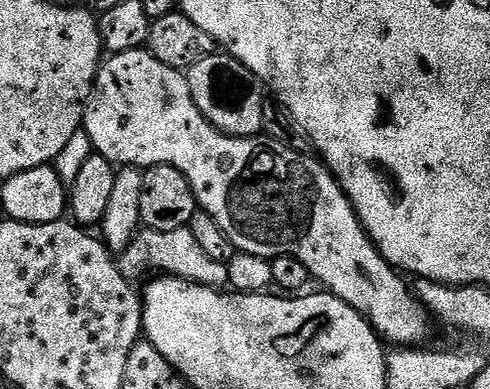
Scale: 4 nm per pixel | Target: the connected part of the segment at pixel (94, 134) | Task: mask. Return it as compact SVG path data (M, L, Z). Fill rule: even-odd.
M147 48L113 53L101 64L100 72L96 77L96 86L92 88L92 93L88 96L88 104L84 106L82 130L89 137L93 150L117 167L147 167L149 165L178 167L178 171L182 171L182 175L186 175L186 179L194 191L197 206L203 212L208 213L214 219L214 223L218 223L218 227L222 227L222 231L226 231L230 243L234 243L237 251L247 253L249 257L262 257L265 259L293 257L298 259L298 263L302 263L306 267L309 278L313 282L321 281L324 284L321 286L332 296L342 299L342 303L354 307L354 311L358 311L363 317L368 318L368 323L376 330L377 337L383 339L389 346L392 344L392 347L420 347L427 342L424 340L431 335L432 324L434 325L432 314L429 313L427 307L424 306L424 302L414 292L413 286L411 289L404 282L407 280L397 270L393 269L390 262L376 250L376 245L368 238L368 232L362 227L354 207L348 201L348 196L344 194L342 187L336 182L336 178L328 172L327 168L315 156L294 151L290 147L272 140L270 137L263 135L231 137L228 133L220 132L219 129L214 128L206 120L202 115L202 111L198 111L198 107L190 95L190 83L187 76L181 70L162 63L162 59L158 59L153 53L148 52Z

